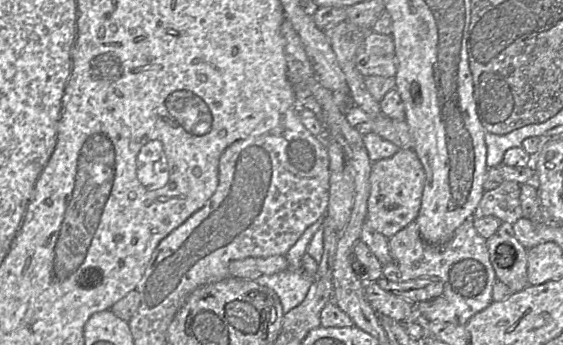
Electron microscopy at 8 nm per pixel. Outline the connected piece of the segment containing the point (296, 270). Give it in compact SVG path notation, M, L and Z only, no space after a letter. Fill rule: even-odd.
M320 218L306 228L296 243L286 252L284 255L288 262L286 270L272 275L262 275L255 279L256 283L276 293L284 314L305 299L312 285L312 276L306 275L302 270L301 259L306 253L312 236L323 226L323 220L324 218Z

